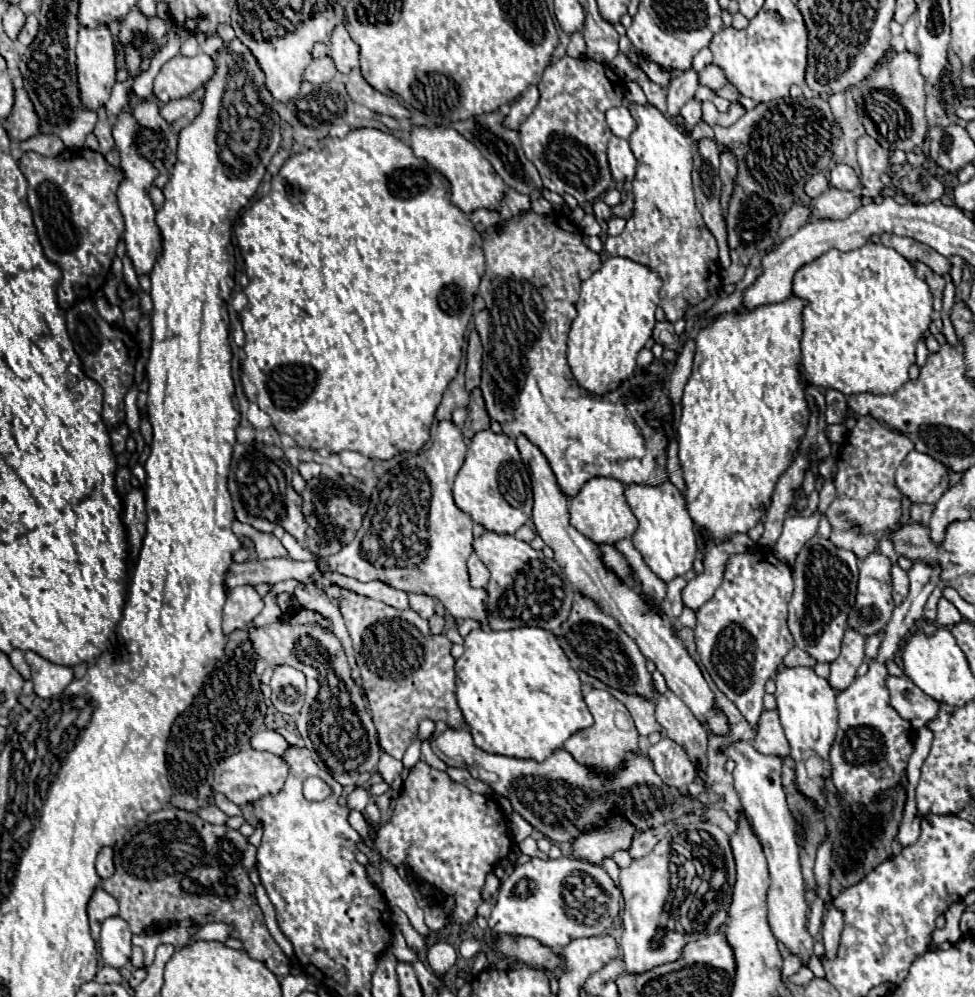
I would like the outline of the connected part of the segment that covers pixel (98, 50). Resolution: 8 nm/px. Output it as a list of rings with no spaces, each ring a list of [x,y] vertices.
[[[105,23],[89,29],[79,29],[79,43],[77,43],[77,73],[79,73],[79,89],[81,99],[89,109],[97,111],[99,105],[107,103],[111,97],[111,89],[115,85],[115,45],[113,35]]]

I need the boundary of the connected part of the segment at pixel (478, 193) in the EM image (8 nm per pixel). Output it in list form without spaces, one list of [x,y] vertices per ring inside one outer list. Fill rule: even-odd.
[[[411,125],[411,149],[417,157],[425,159],[433,169],[441,171],[443,177],[451,183],[451,201],[465,213],[471,213],[473,209],[487,207],[487,209],[501,209],[501,199],[505,195],[505,183],[497,173],[493,173],[493,167],[481,151],[467,141],[463,135],[459,135],[451,127],[423,127],[423,125]]]

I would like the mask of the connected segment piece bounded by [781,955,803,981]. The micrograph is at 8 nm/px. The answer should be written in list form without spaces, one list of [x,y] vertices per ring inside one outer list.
[[[789,955],[785,961],[783,961],[783,969],[781,969],[781,977],[787,981],[793,973],[797,973],[799,969],[801,969],[803,965],[801,965],[801,961],[797,961],[797,957],[793,957],[793,955]]]

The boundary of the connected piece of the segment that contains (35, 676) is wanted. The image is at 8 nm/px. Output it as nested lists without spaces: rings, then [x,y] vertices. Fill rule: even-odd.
[[[35,651],[25,653],[27,663],[31,665],[31,679],[35,683],[35,693],[43,699],[61,693],[73,681],[73,667],[55,665]]]

